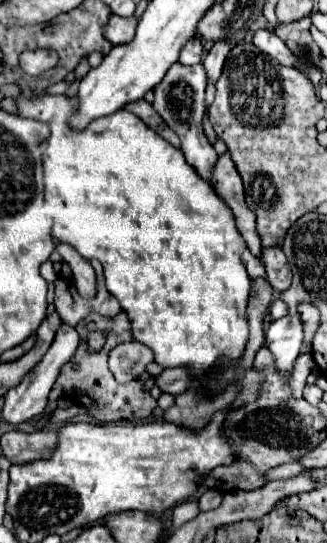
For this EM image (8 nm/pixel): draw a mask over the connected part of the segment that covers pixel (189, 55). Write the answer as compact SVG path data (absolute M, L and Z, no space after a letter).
M192 38L192 42L188 42L182 50L180 50L180 64L184 66L192 66L192 64L198 64L202 58L202 42L198 38Z

